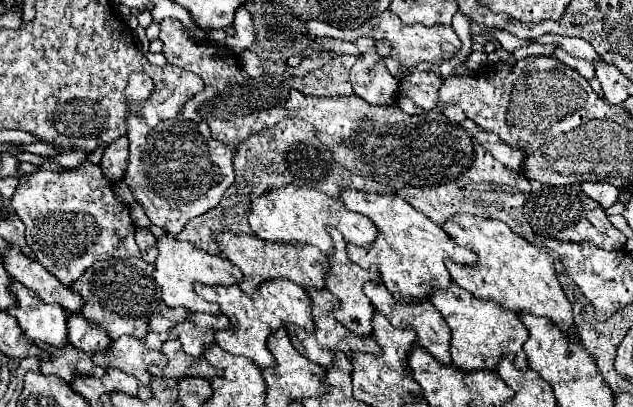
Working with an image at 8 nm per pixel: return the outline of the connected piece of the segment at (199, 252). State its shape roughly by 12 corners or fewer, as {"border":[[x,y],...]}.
{"border":[[171,235],[157,237],[153,279],[169,307],[219,313],[194,290],[237,285],[239,269]]}

